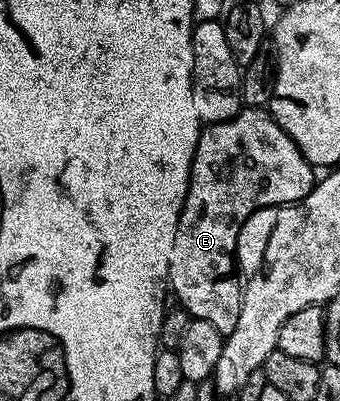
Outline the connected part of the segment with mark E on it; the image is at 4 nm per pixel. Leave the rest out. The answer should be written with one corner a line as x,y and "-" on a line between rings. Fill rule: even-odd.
244,107
237,116
225,123
208,125
199,134
197,151
191,164
191,178
187,198
177,223
177,239
173,239
173,251
169,255
170,292
187,316
205,323
213,323
223,338
237,327
237,315
241,315
243,285
235,278
235,248
239,245
239,232
243,224
258,209
270,210
281,205
293,205
305,199
317,184
316,170
301,155
297,143
285,135
285,131
271,118
263,107

